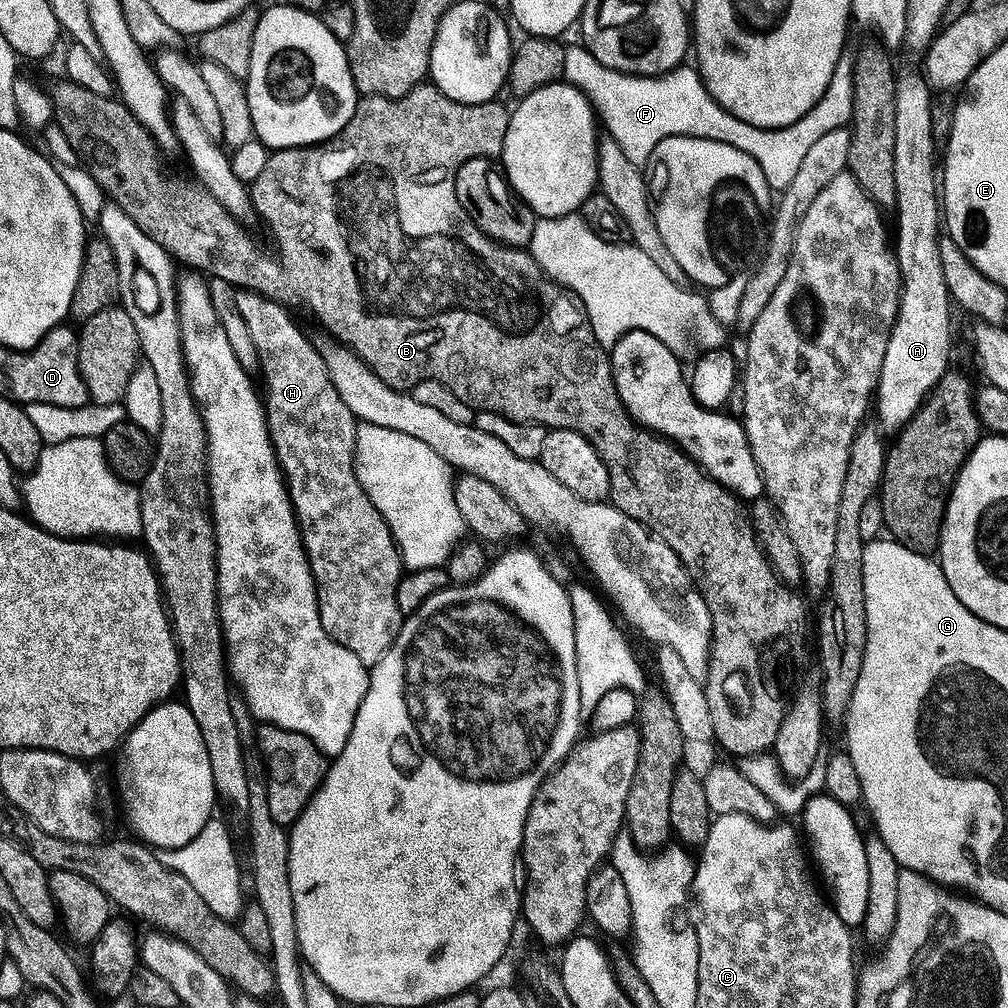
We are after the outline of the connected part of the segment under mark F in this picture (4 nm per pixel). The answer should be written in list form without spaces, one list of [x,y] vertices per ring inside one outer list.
[[[572,46],[566,54],[564,80],[591,100],[603,127],[605,124],[612,131],[609,132],[611,139],[622,146],[622,154],[626,154],[634,166],[647,169],[652,163],[654,150],[658,150],[666,138],[702,138],[710,142],[722,142],[726,146],[734,146],[734,150],[742,150],[742,154],[750,154],[754,162],[762,166],[768,188],[776,191],[776,194],[783,194],[794,182],[806,154],[826,134],[839,128],[847,129],[852,123],[856,74],[851,59],[840,61],[826,94],[816,103],[814,110],[794,122],[794,126],[785,128],[755,128],[750,122],[742,122],[727,112],[710,94],[699,71],[695,67],[688,67],[678,67],[665,76],[628,76],[602,66],[602,62],[598,62],[587,47]]]

